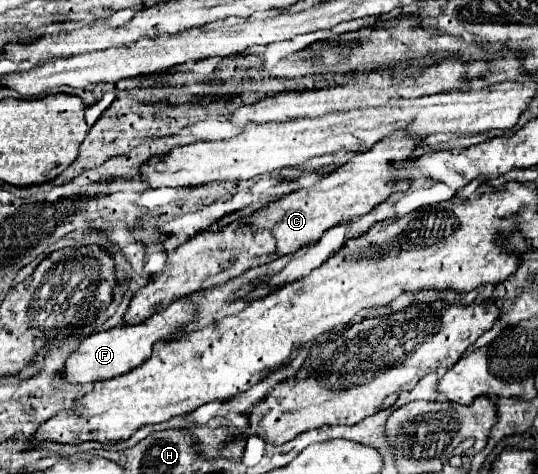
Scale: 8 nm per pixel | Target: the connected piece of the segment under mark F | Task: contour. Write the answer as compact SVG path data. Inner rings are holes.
M195 295L179 299L165 309L157 309L157 313L153 317L149 317L145 323L121 325L121 327L113 327L109 331L101 331L101 333L93 333L93 335L85 337L79 343L79 347L67 357L65 367L57 373L57 379L65 377L69 383L83 385L83 383L111 379L111 377L117 377L121 373L135 369L151 355L151 347L155 341L167 339L167 337L179 333L185 325L189 325L193 321L193 317L195 317L193 297Z

